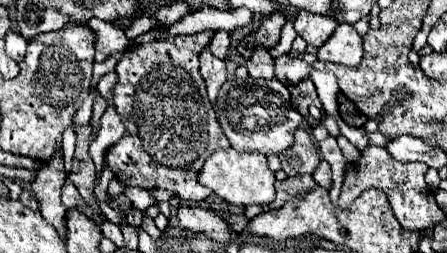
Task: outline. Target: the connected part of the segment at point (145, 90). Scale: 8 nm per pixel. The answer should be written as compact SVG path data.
M213 31L175 35L123 51L115 67L119 79L113 89L113 105L125 125L125 135L105 155L123 185L167 189L191 203L211 195L211 189L199 185L197 175L211 153L229 147L199 73L199 55L211 37Z

